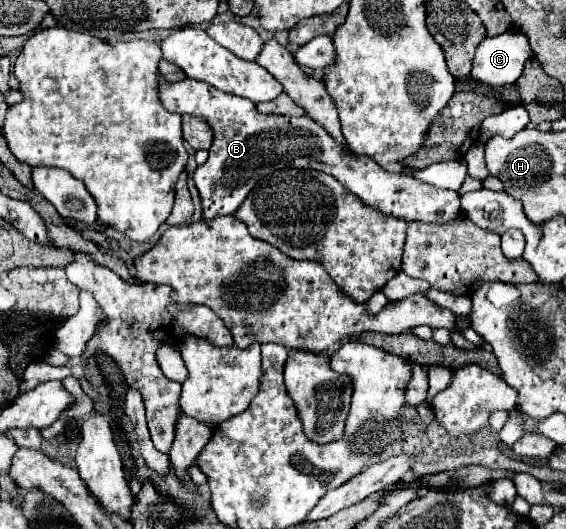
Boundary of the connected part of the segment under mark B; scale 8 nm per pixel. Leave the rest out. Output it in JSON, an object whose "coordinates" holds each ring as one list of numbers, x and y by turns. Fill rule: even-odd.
{"coordinates":[[159,79,161,103,173,113,191,113,205,117,215,133,205,165,197,167,193,181,203,201,203,219,215,219,219,215,231,215,245,201,253,185,269,171,285,167,317,169,333,175,347,191,357,195,367,207,377,209,383,215,393,215,407,223,451,223,461,217,459,193,443,191,433,185,421,185,403,173,389,173,373,159,355,153,341,153,325,129,321,129,311,117,283,117,261,115,255,105,243,97,221,93,219,89,187,79,179,83,165,83]]}

